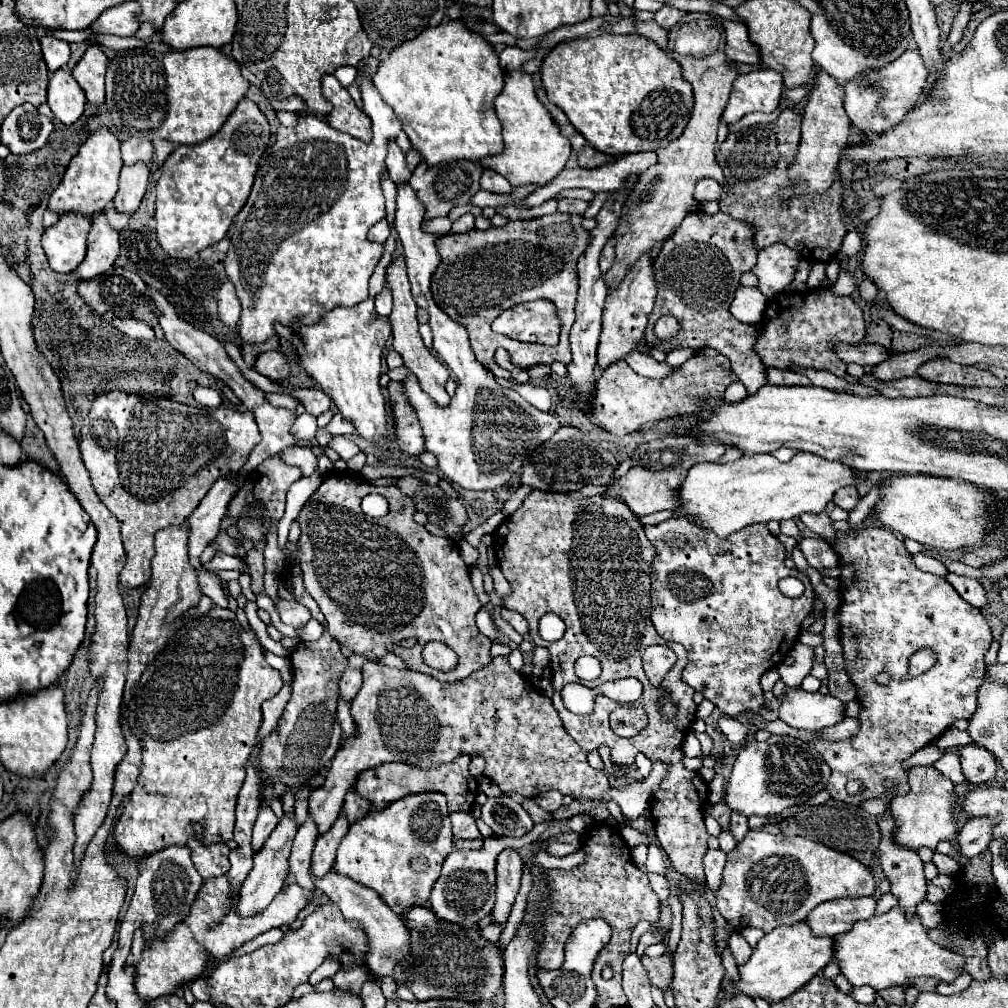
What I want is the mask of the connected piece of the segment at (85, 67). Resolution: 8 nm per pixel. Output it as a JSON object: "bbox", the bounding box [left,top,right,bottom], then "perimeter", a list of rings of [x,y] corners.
{"bbox":[71,45,107,107],"perimeter":[[[91,45],[83,59],[73,67],[71,75],[85,91],[87,103],[93,107],[101,107],[105,101],[105,69],[107,69],[107,57],[101,51],[101,47]]]}

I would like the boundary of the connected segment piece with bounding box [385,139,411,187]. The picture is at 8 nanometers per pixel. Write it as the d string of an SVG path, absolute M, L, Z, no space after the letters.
M395 139L389 143L389 153L387 153L387 161L385 161L385 163L387 163L387 171L389 171L391 181L393 181L397 187L405 185L407 179L411 177L411 171L407 169L407 165L405 165L405 155L403 155L401 149L397 147Z

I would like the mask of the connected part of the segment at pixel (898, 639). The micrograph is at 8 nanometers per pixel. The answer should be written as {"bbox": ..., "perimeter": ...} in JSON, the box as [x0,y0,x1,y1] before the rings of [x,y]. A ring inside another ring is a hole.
{"bbox":[811,527,993,805],"perimeter":[[[867,527],[857,531],[855,535],[837,533],[837,545],[833,547],[839,555],[841,573],[841,621],[839,621],[839,643],[843,647],[845,671],[857,687],[857,697],[861,701],[861,729],[849,741],[811,741],[813,747],[823,755],[827,765],[831,767],[831,779],[827,783],[827,791],[833,799],[845,801],[851,805],[859,805],[863,799],[883,795],[885,779],[899,781],[895,795],[907,793],[907,773],[901,769],[903,759],[919,751],[921,747],[933,743],[943,731],[947,731],[957,719],[969,719],[977,707],[977,687],[985,677],[985,653],[989,651],[989,643],[993,641],[991,629],[983,619],[981,611],[973,605],[965,603],[957,595],[957,591],[943,579],[931,573],[923,573],[913,565],[911,553],[907,553],[903,541],[895,537],[889,529]],[[929,645],[937,653],[937,663],[923,675],[915,679],[907,679],[909,657]],[[879,673],[887,673],[891,681],[887,685],[875,683]],[[849,781],[861,781],[863,791],[859,795],[845,793],[845,785]]]}

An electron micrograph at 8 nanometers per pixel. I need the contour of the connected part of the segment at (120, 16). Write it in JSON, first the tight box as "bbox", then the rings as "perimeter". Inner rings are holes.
{"bbox":[91,1,139,37],"perimeter":[[[127,1],[123,5],[111,7],[103,11],[103,15],[91,25],[91,31],[117,35],[117,37],[131,37],[139,29],[139,21],[135,19],[137,13],[139,13],[139,5],[135,1]]]}

